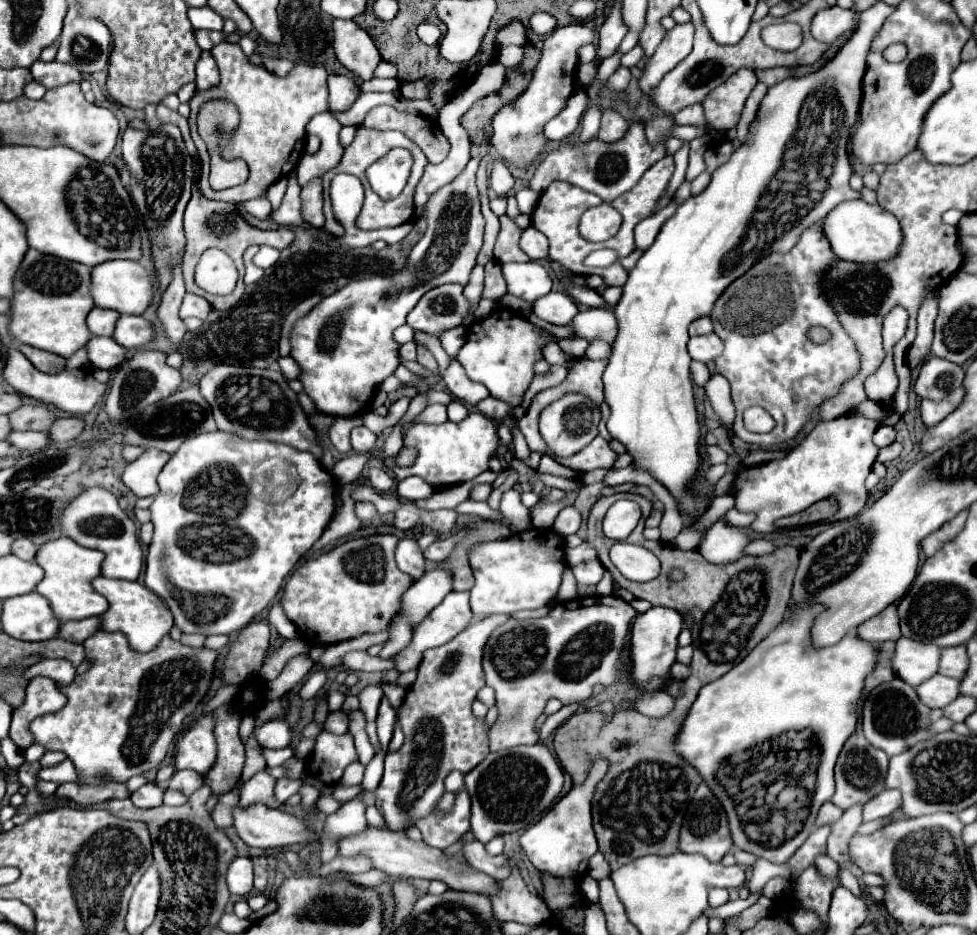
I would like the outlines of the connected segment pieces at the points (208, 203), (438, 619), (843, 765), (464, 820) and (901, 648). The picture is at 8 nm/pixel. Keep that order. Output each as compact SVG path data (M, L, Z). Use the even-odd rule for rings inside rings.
M198 189L192 191L192 199L188 201L186 205L186 211L184 211L184 235L186 235L186 255L184 255L184 265L182 265L182 271L184 271L184 281L186 281L186 291L188 293L196 293L200 297L204 297L214 309L230 309L232 305L236 305L240 301L240 297L244 295L244 265L242 265L242 253L250 247L250 245L270 245L270 247L280 247L280 249L286 249L292 239L294 239L294 233L288 231L288 229L278 229L278 231L260 231L256 227L250 227L236 211L236 207L232 203L224 203L224 201L212 201L212 199L206 199ZM208 247L218 247L222 249L224 253L228 253L240 273L240 279L236 283L236 289L226 295L226 297L218 297L218 295L210 295L206 293L204 289L200 289L196 283L194 283L194 269L196 269L196 263L200 259L200 255L208 249Z
M450 591L444 601L416 627L414 631L414 637L412 637L412 643L400 653L394 657L396 661L396 669L400 673L404 671L410 671L410 669L416 669L422 661L422 655L426 649L432 649L432 647L440 647L440 645L446 645L448 641L452 641L452 637L456 637L460 631L464 631L470 621L472 621L472 611L470 611L470 605L468 605L468 591Z
M858 725L856 733L846 741L846 745L838 757L838 763L834 769L836 793L832 797L832 803L844 811L852 805L864 805L866 801L870 801L872 797L876 797L884 789L886 771L888 771L888 755L884 751L872 747L864 737L862 727Z
M462 789L456 795L456 803L450 813L430 813L430 817L419 819L415 825L420 830L424 842L436 849L446 849L448 845L456 843L470 829L468 791Z
M900 637L896 643L896 655L892 661L892 669L902 681L916 687L938 673L940 651L942 649L936 645Z

